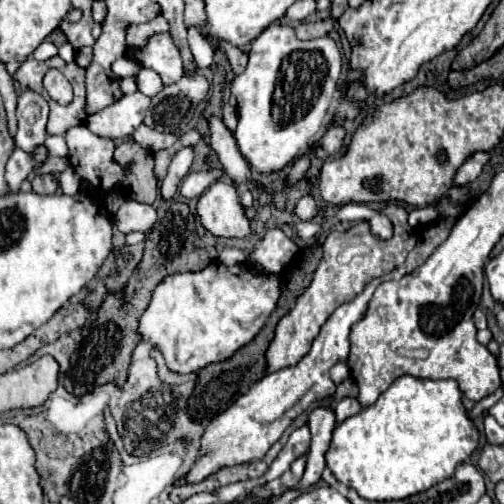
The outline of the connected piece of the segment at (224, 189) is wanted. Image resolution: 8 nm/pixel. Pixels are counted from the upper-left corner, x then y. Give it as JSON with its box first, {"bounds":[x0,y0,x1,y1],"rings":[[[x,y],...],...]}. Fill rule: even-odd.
{"bounds":[196,182,250,238],"rings":[[[216,182],[210,186],[198,198],[196,214],[202,226],[214,236],[240,238],[250,234],[250,220],[230,182]]]}

